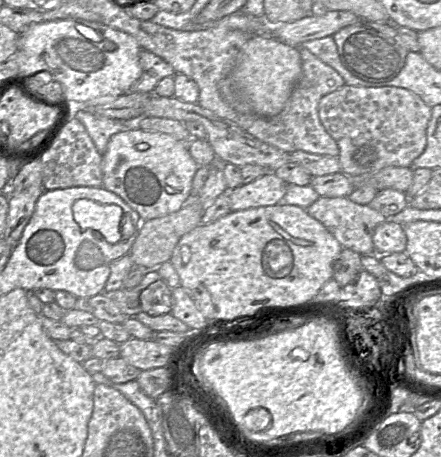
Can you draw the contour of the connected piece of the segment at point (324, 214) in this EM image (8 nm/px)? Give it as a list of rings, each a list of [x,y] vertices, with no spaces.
[[[319,197],[307,209],[308,214],[321,222],[325,228],[338,240],[343,248],[351,249],[360,255],[375,253],[373,245],[374,229],[386,218],[369,205],[360,205],[348,197]]]

